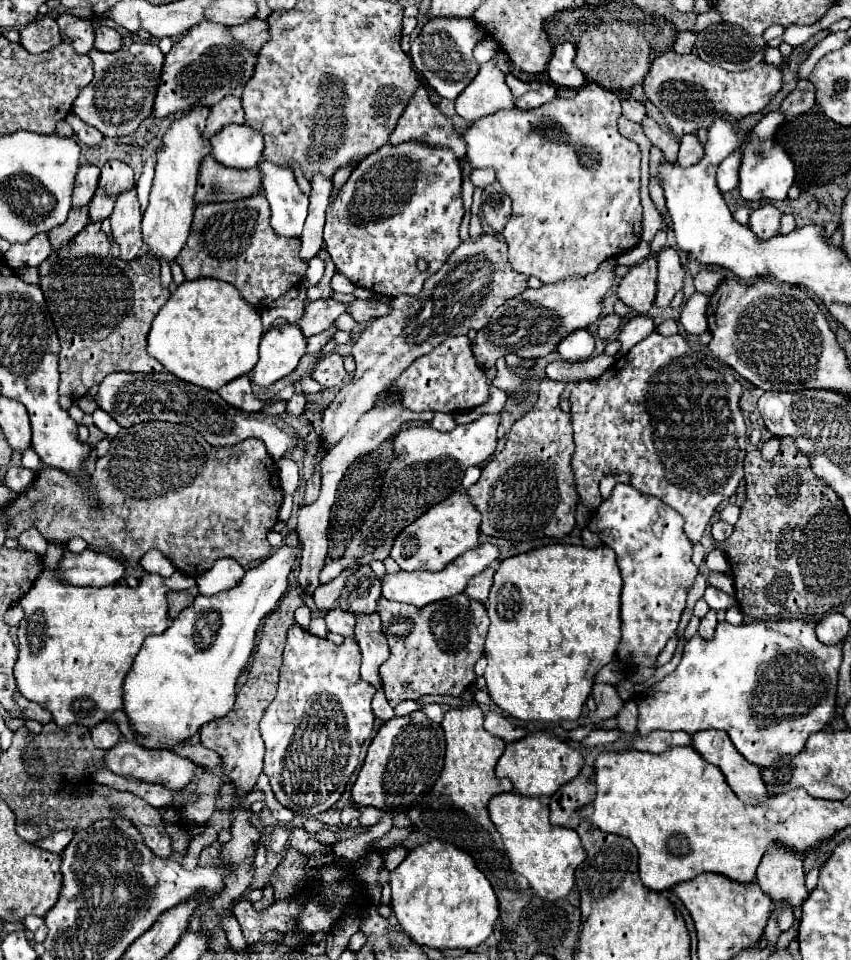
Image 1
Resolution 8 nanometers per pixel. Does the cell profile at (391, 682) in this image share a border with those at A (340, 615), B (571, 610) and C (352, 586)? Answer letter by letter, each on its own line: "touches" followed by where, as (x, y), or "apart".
A: apart
B: touches (488, 627)
C: touches (377, 604)

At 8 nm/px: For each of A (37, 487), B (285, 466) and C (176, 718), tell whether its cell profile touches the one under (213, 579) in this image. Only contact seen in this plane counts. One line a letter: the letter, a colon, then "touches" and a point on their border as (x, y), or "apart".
A: touches (219, 559)
B: apart
C: touches (225, 589)

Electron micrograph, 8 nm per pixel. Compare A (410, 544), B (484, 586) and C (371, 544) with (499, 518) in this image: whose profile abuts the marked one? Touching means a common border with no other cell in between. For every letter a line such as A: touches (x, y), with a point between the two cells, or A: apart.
A: touches (475, 508)
B: apart
C: touches (487, 460)

